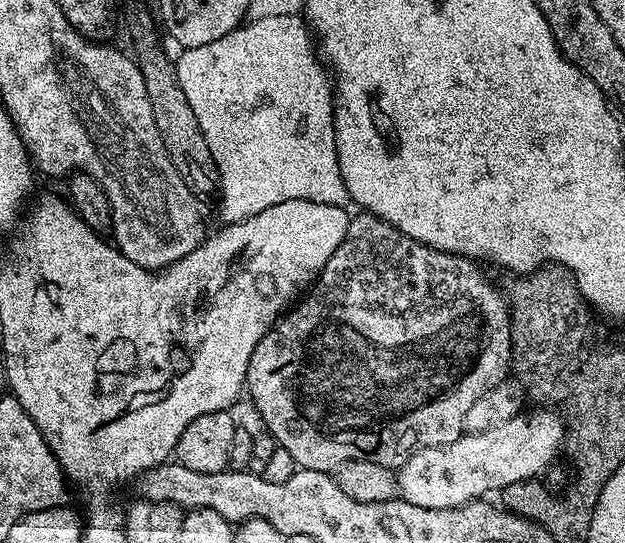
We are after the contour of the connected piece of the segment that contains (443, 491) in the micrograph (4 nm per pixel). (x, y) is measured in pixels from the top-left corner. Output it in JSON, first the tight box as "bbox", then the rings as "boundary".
{"bbox":[396,406,568,510],"boundary":[[[542,406],[537,411],[538,416],[519,414],[508,418],[504,426],[492,426],[492,430],[464,434],[443,448],[425,448],[412,454],[412,458],[408,458],[408,462],[396,472],[401,499],[412,502],[412,506],[424,506],[432,510],[459,508],[474,500],[489,497],[489,492],[498,494],[516,482],[541,477],[541,472],[564,448],[568,428],[553,407]]]}

